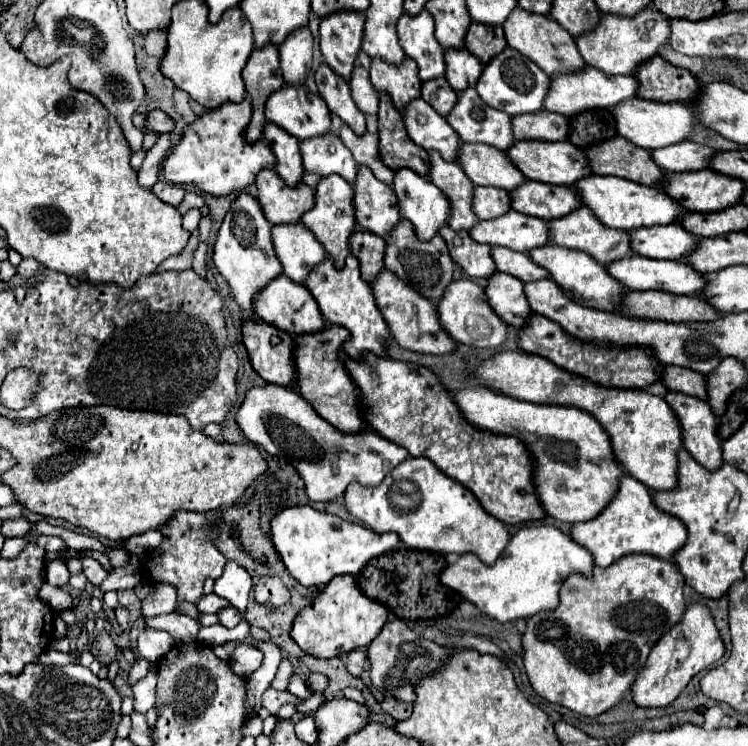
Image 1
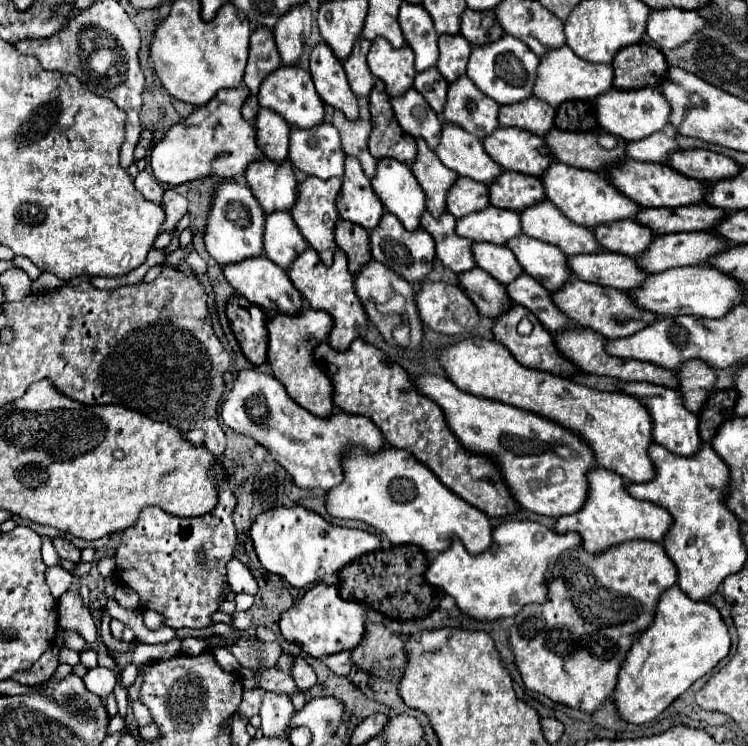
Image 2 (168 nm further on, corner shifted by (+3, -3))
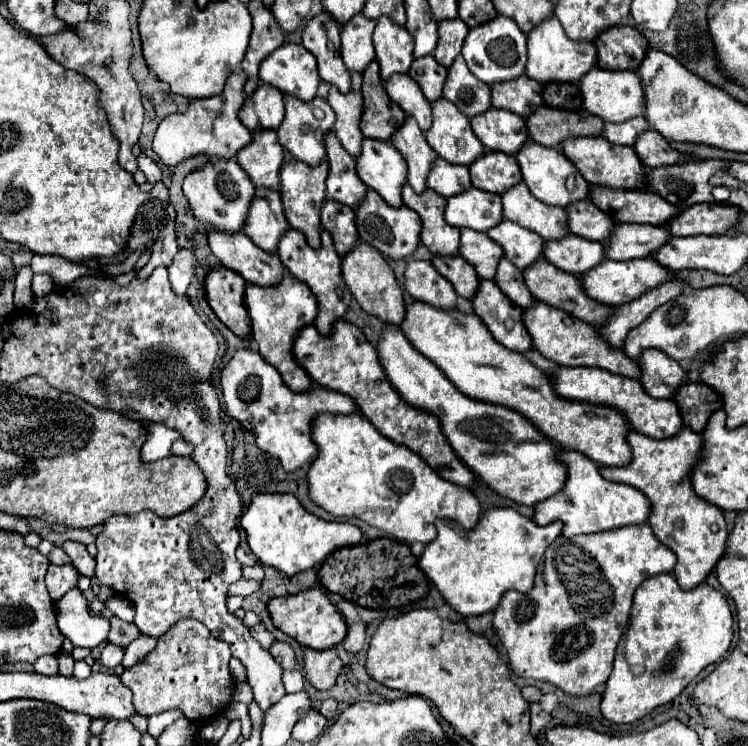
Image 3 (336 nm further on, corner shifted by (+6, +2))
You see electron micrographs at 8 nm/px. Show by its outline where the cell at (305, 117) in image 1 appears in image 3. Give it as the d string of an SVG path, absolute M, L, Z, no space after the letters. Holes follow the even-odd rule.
M282 44L260 64L260 80L276 86L284 94L310 102L318 90L316 58L302 44Z

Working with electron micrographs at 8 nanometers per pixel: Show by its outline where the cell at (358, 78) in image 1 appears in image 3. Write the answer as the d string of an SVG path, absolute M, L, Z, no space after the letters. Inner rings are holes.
M362 12L352 16L342 26L342 58L348 70L362 72L370 60L374 60L374 44L372 44L372 32L374 32L376 20L366 18Z

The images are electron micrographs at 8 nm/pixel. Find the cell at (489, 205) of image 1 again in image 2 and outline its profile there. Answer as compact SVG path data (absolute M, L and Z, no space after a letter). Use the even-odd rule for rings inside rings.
M465 177L457 179L457 185L453 185L451 193L449 193L449 213L457 219L469 215L469 213L477 213L487 209L489 203L489 187L469 181Z

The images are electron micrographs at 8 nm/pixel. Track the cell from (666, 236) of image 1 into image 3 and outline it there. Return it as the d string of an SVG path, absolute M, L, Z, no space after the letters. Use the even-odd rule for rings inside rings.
M578 200L566 206L566 216L568 216L568 228L572 234L604 242L608 240L614 220L606 216L600 208L596 208L590 200Z

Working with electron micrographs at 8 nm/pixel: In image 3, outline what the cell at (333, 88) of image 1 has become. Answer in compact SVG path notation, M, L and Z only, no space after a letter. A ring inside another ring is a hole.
M320 10L304 24L302 44L316 56L320 78L338 86L340 92L350 90L350 72L342 64L340 56L340 24L330 12Z

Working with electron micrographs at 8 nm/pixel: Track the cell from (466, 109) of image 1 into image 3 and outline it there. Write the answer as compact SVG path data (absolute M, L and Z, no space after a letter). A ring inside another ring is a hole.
M456 56L454 64L448 68L448 78L444 84L444 98L454 102L460 112L468 118L486 112L490 104L490 86L478 80L466 66L462 56Z

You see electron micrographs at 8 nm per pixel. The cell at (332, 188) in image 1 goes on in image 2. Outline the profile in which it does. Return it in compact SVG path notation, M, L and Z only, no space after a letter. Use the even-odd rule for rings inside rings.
M307 177L301 185L299 185L299 195L297 195L297 203L293 207L293 219L299 227L299 231L303 233L303 237L307 239L307 243L319 253L321 261L325 265L333 263L333 255L337 251L337 243L335 243L335 225L339 221L339 213L337 213L337 195L341 191L341 179L339 177L331 177L331 179L317 179L317 177Z

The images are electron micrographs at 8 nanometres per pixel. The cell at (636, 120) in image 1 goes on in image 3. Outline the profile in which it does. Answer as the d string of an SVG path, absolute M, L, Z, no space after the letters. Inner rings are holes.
M590 68L586 76L580 80L580 90L582 90L582 102L584 108L600 116L602 120L608 122L622 122L626 118L642 116L644 114L644 100L642 100L642 84L638 80L638 74L634 70L624 72L624 70L604 70L604 68Z

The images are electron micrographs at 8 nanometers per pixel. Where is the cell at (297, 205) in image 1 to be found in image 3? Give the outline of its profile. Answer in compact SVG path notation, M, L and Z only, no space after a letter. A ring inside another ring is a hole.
M258 130L252 136L252 142L240 150L236 160L246 170L254 186L278 190L284 148L278 144L276 130Z

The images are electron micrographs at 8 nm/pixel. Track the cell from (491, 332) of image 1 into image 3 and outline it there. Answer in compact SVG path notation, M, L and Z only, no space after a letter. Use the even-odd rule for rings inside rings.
M426 260L408 262L404 278L408 280L408 294L414 300L422 300L436 308L446 310L456 306L456 292L452 284L436 272L432 262Z

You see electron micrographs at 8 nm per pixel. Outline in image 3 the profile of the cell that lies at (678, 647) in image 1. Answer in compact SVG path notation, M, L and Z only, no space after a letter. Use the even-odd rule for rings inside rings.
M658 574L646 578L634 592L630 622L618 644L614 670L606 680L606 690L602 694L602 716L616 724L630 724L644 718L656 706L674 700L708 664L722 658L730 648L730 642L732 612L722 592L708 586L706 582L698 584L692 590L682 590L672 574Z

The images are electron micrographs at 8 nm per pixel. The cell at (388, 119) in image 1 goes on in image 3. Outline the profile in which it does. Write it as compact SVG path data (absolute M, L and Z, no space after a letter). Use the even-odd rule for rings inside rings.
M372 60L366 66L366 72L362 72L362 76L364 76L364 84L362 84L364 110L360 118L360 130L364 136L376 140L390 140L396 128L404 122L406 114L386 94L376 60Z

